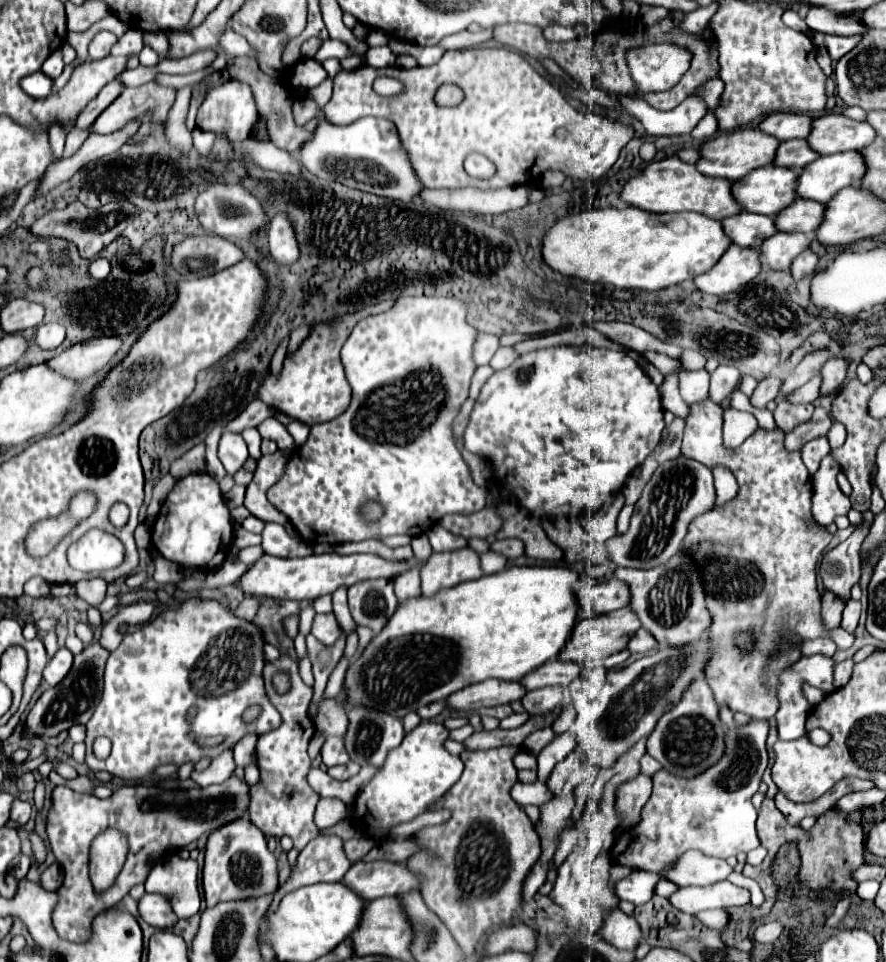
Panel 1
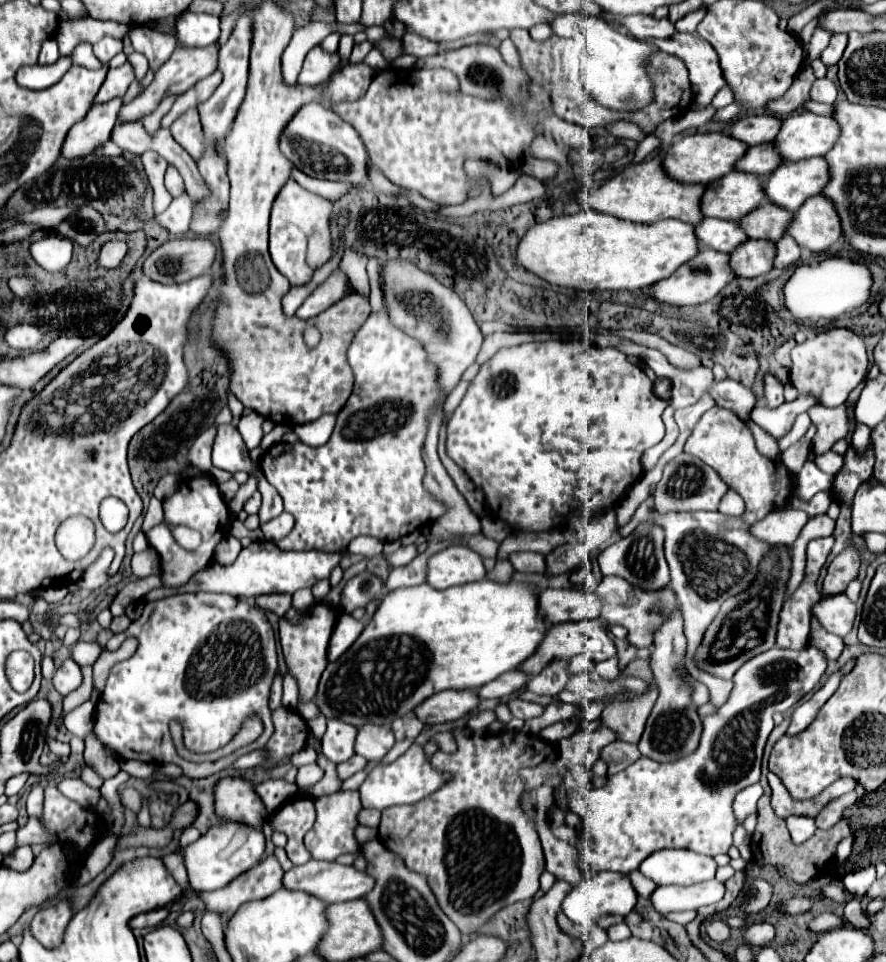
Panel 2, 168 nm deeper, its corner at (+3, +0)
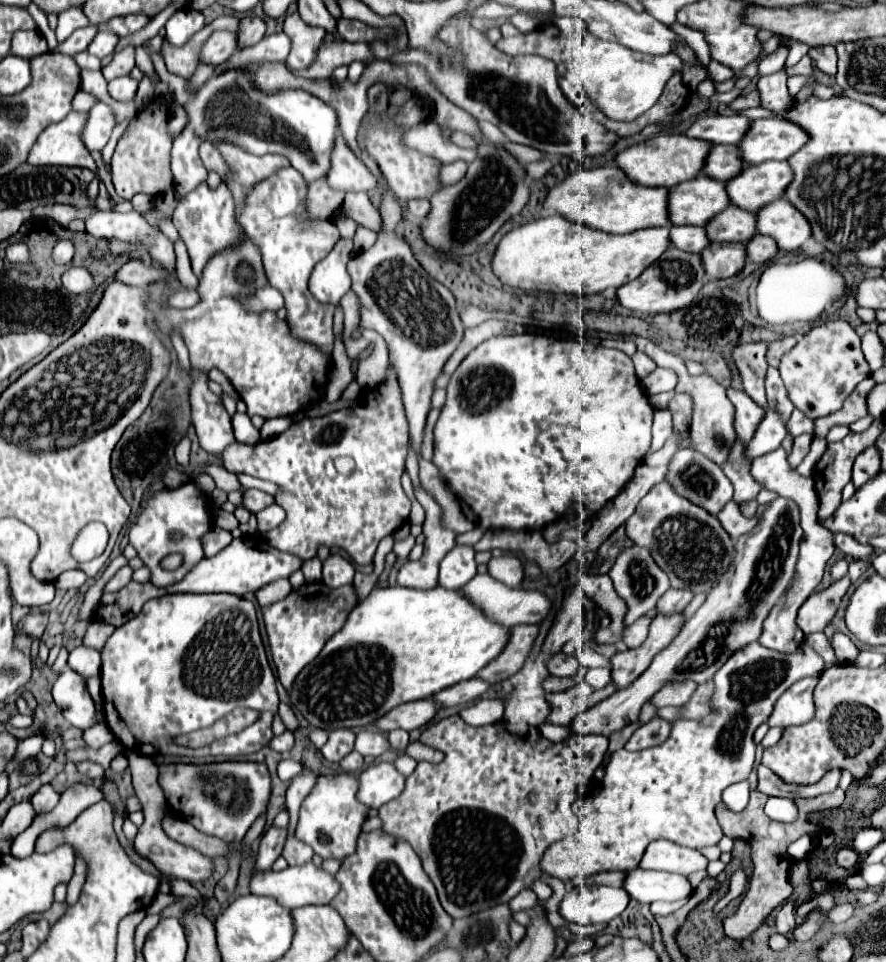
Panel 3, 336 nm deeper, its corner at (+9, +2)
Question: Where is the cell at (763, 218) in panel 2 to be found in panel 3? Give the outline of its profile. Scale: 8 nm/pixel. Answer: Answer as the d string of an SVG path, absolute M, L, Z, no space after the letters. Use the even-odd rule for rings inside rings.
M729 205L725 213L719 213L719 217L713 217L713 221L707 225L709 239L711 241L741 241L747 243L757 233L757 215L751 211L745 211L737 205Z

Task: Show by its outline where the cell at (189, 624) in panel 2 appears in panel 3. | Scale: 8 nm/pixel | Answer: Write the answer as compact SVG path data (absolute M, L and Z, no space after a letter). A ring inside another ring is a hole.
M173 593L151 599L143 605L141 613L135 615L125 625L117 627L101 649L101 679L103 679L103 713L105 721L115 735L115 739L125 745L125 749L135 749L139 755L171 755L171 757L243 757L255 753L271 741L271 721L277 713L279 697L275 689L275 675L269 667L265 647L259 635L259 623L255 605L243 597L233 597L229 593L213 595L193 595L193 593ZM237 707L249 707L261 711L261 719L241 733L227 735L213 741L201 749L179 749L173 743L175 735L187 735L197 729L211 727L215 721L225 717Z

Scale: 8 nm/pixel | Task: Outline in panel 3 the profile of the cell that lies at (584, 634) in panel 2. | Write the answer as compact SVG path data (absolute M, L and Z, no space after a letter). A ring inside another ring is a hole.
M515 625L515 627L511 627L511 631L513 631L513 637L509 639L505 653L501 653L501 657L497 657L497 661L493 661L493 665L487 665L485 671L477 673L477 677L485 677L485 681L501 683L523 667L525 659L531 653L531 647L537 639L539 627L537 625Z

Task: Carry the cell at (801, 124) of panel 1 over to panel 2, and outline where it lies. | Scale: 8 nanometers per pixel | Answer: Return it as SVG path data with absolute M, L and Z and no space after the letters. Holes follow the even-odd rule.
M745 115L737 119L729 127L729 135L747 143L747 145L759 145L773 141L773 137L779 131L779 119L775 115Z

